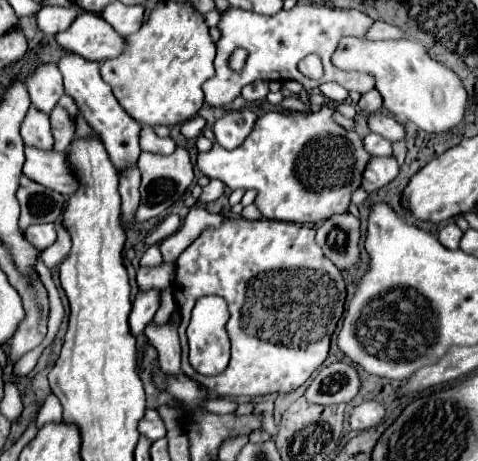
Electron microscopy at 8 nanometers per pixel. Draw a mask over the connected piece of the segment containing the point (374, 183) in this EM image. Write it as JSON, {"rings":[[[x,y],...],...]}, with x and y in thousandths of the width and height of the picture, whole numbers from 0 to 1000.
{"rings":[[[778,341],[757,380],[757,406],[778,419],[812,401],[833,380],[833,354],[824,341]]]}

